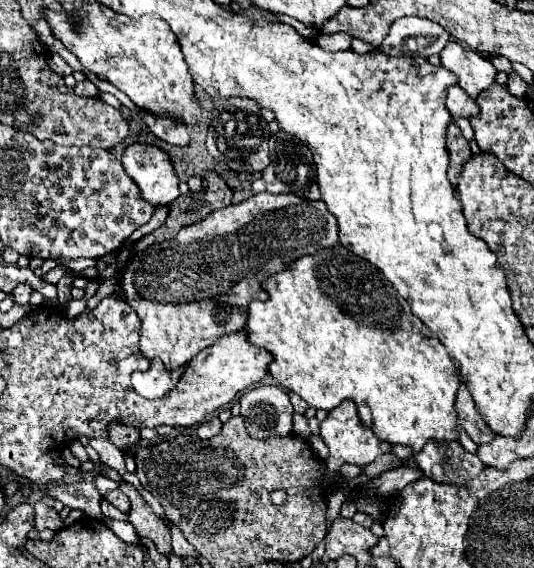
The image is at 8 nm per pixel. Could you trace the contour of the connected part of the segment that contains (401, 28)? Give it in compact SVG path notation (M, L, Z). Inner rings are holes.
M410 16L410 18L398 18L392 24L380 50L384 50L390 56L428 58L432 54L440 54L448 42L450 34L438 22Z

